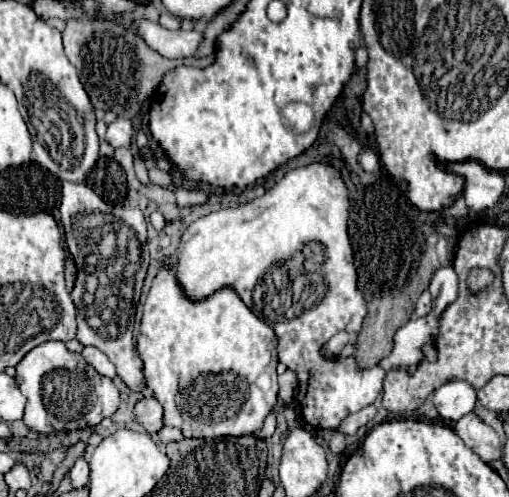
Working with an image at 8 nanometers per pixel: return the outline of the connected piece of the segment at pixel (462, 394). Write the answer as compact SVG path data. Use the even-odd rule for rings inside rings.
M449 381L433 393L433 403L441 419L455 423L475 409L477 391L467 381Z

